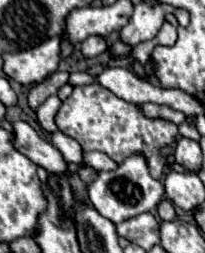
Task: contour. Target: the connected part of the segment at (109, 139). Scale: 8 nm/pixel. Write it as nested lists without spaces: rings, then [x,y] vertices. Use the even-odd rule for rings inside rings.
[[[98,83],[74,87],[72,95],[62,103],[56,115],[56,125],[64,135],[76,139],[82,151],[102,151],[116,163],[122,163],[130,155],[146,157],[150,175],[154,179],[160,179],[164,173],[166,161],[162,155],[162,147],[172,145],[178,139],[176,123],[166,119],[150,119],[142,115],[140,105],[116,97],[112,91]]]

